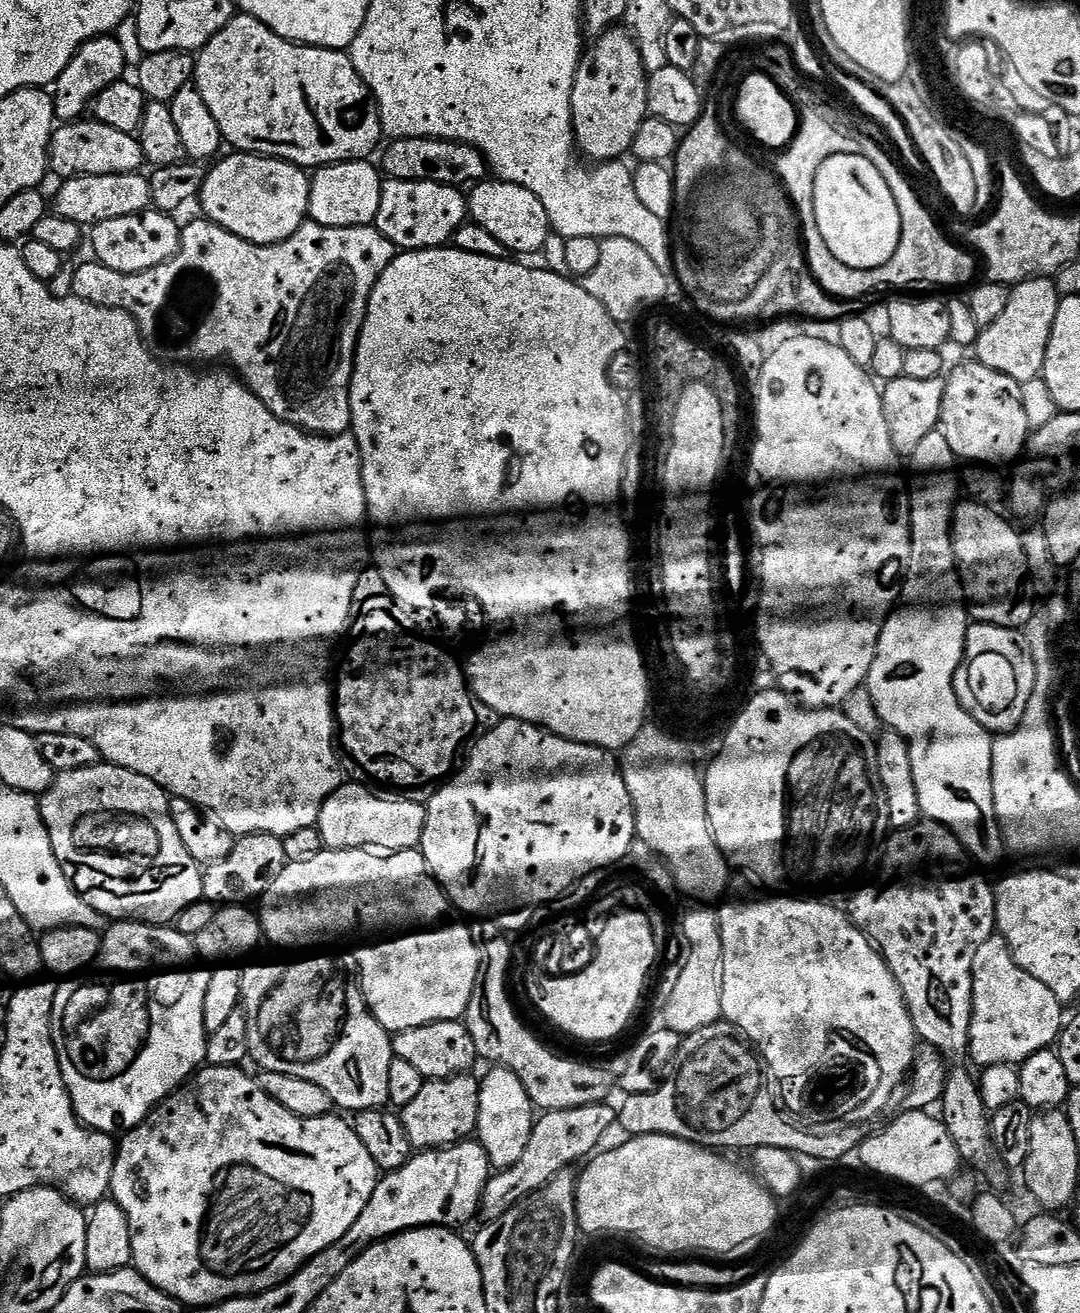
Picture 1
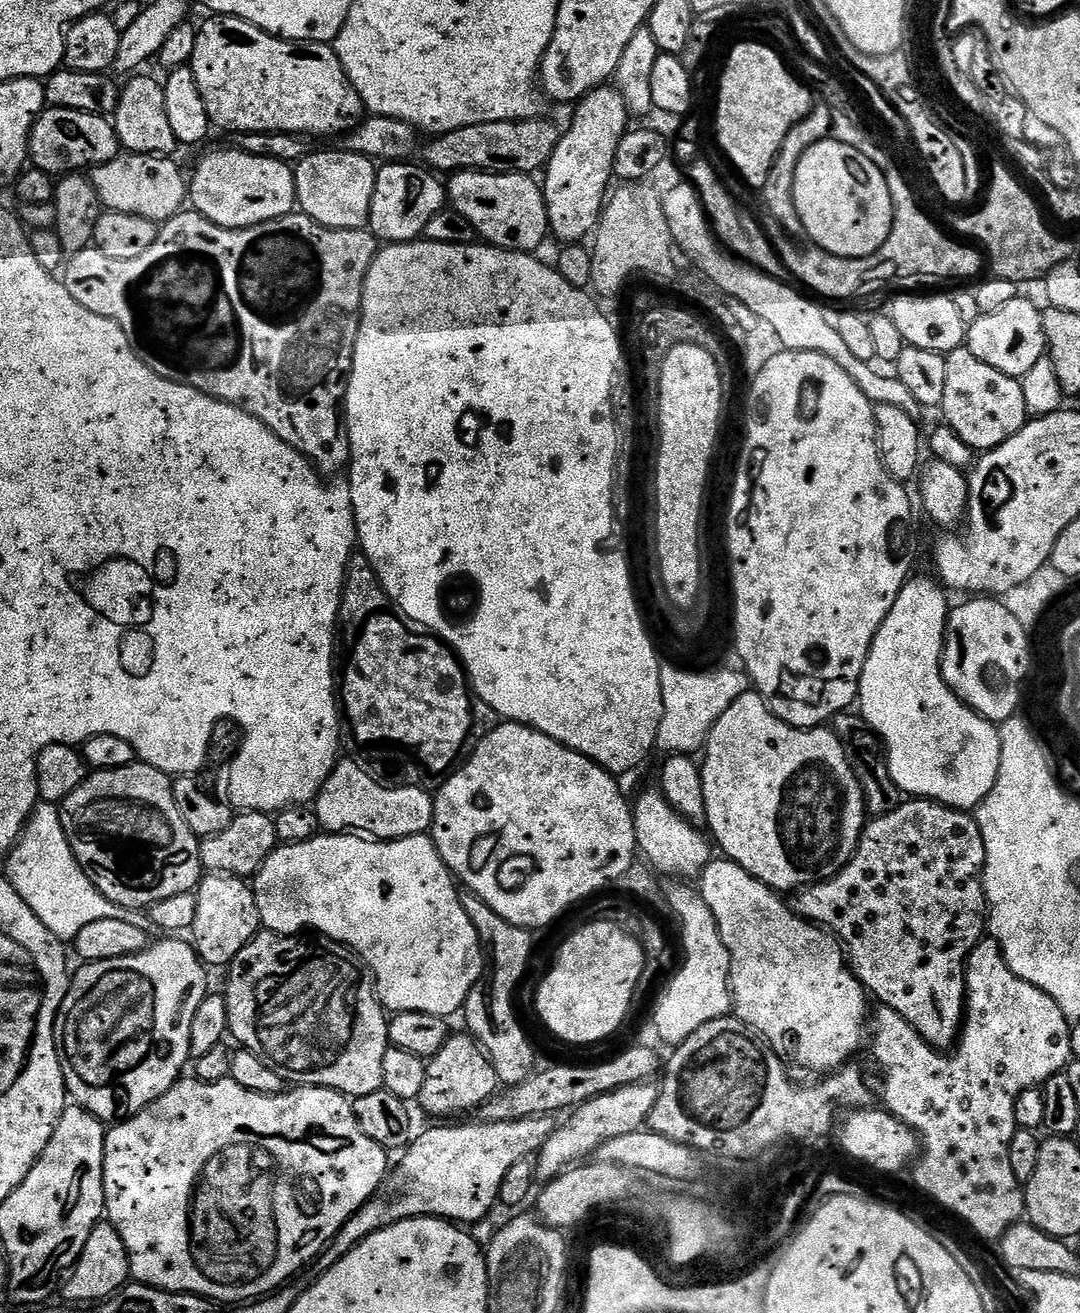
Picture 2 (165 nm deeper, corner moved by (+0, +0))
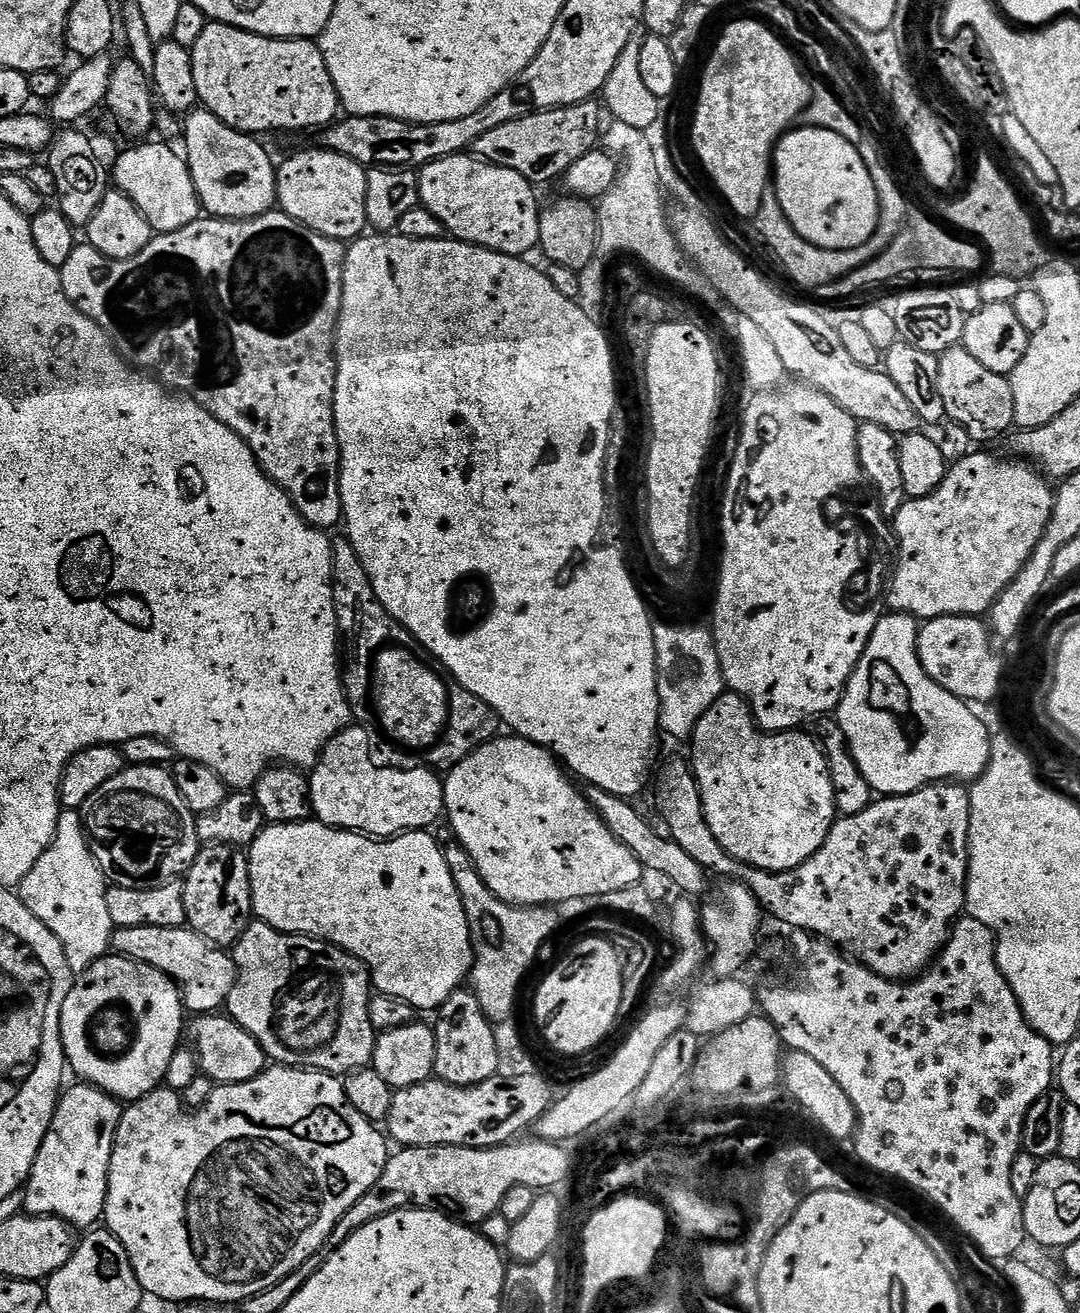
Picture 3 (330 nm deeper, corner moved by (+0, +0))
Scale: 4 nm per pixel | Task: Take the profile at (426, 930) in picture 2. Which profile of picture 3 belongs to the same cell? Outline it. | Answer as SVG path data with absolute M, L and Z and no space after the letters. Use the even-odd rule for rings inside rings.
M315 818L304 820L300 824L268 824L246 852L255 919L266 921L279 932L290 932L293 936L313 936L316 940L325 940L328 944L349 952L367 966L372 987L379 995L403 998L418 1010L438 1010L455 992L461 991L463 984L460 983L469 979L472 970L472 935L468 929L466 914L462 910L462 902L458 898L458 890L454 886L454 878L450 878L450 866L446 866L441 841L428 835L432 834L399 834L391 837L390 842L370 842L369 837L364 834L346 834L343 828L322 826Z

